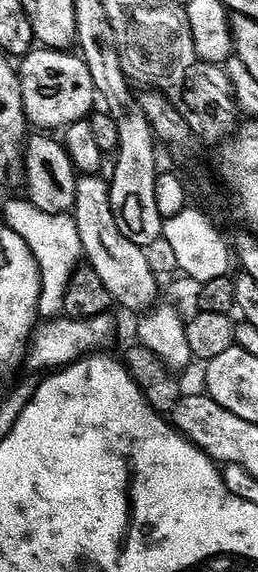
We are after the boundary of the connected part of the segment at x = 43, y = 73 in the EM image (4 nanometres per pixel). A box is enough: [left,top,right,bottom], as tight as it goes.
[18,47,97,131]

